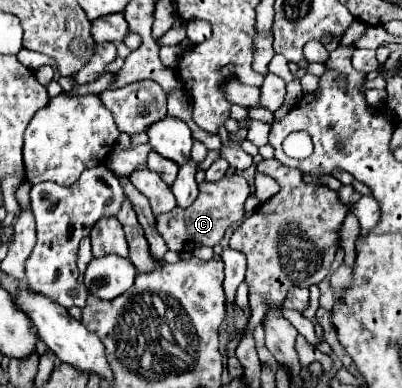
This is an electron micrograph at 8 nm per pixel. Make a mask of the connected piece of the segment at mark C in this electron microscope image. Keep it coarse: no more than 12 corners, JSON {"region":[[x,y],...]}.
{"region":[[233,173],[199,183],[187,209],[157,217],[169,249],[215,247],[241,221],[249,185]]}

